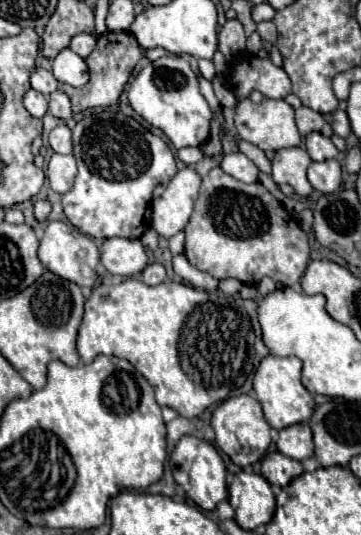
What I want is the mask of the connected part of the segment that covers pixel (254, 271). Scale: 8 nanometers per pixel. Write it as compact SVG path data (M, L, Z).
M221 167L203 177L195 211L185 227L185 257L215 279L239 279L257 285L263 277L295 285L309 263L309 237L261 183L241 183Z

